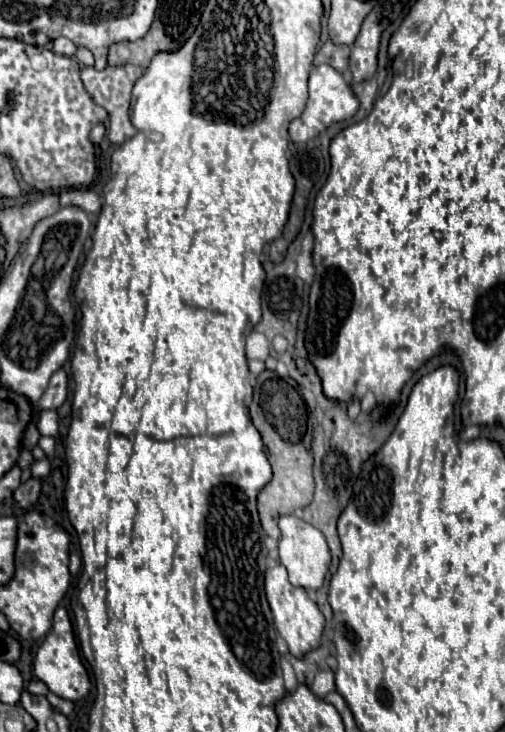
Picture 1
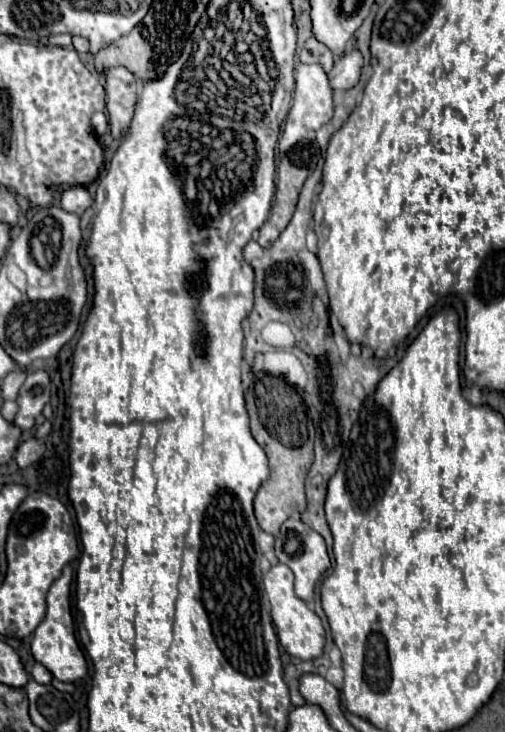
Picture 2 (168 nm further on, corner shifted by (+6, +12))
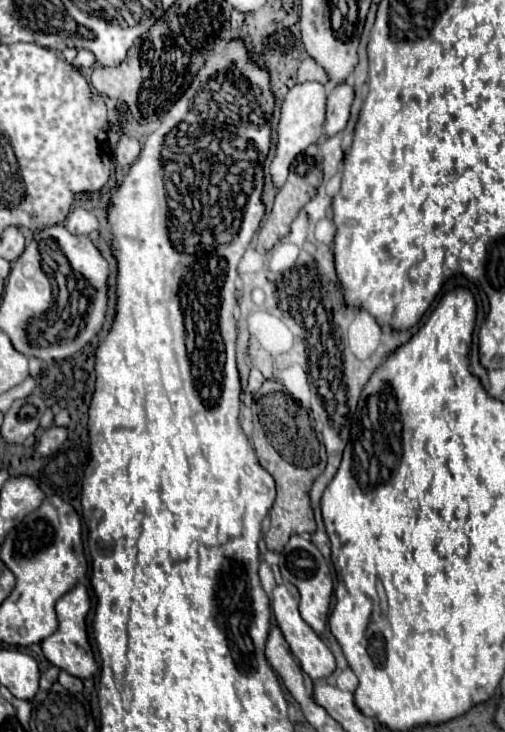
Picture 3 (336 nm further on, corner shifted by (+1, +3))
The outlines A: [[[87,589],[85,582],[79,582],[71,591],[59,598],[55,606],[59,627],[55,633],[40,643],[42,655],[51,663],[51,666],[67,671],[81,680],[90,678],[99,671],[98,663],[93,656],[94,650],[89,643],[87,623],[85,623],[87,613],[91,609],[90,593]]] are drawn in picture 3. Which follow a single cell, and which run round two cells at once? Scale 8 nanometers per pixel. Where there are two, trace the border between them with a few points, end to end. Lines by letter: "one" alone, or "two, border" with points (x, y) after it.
A: one

